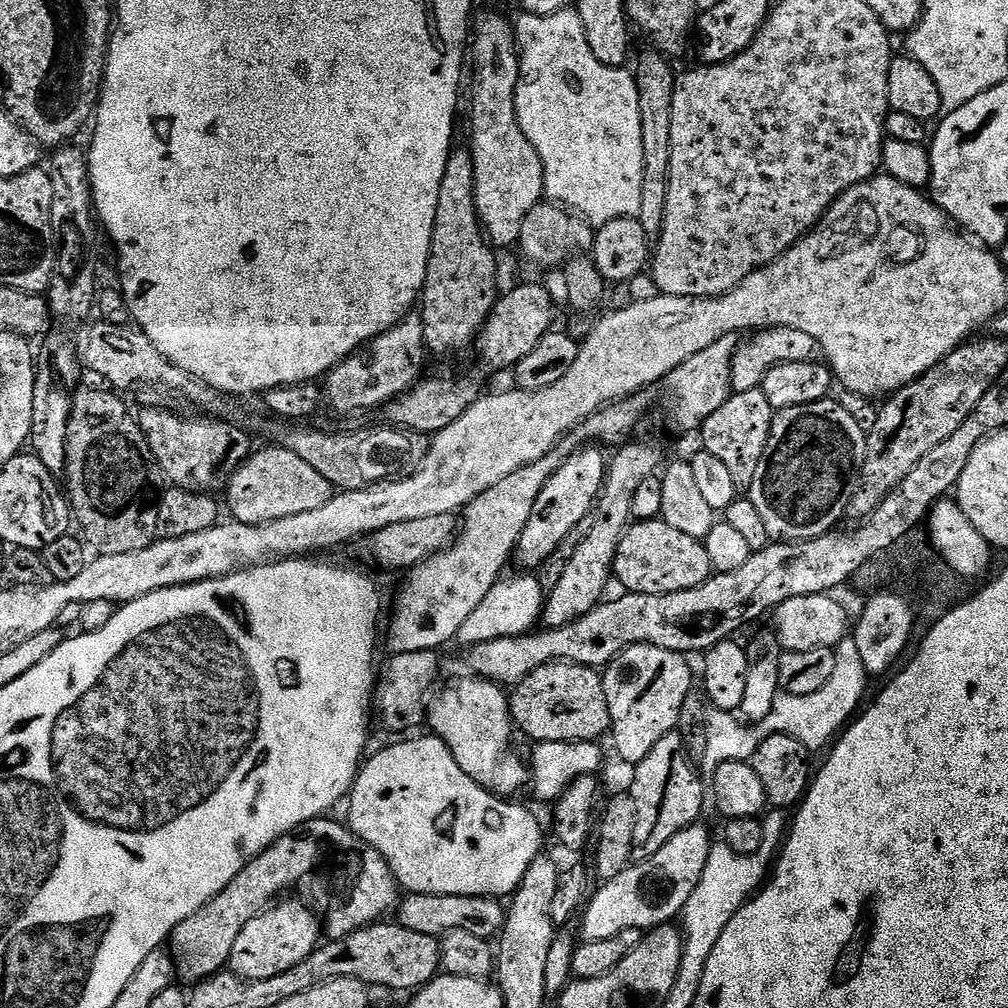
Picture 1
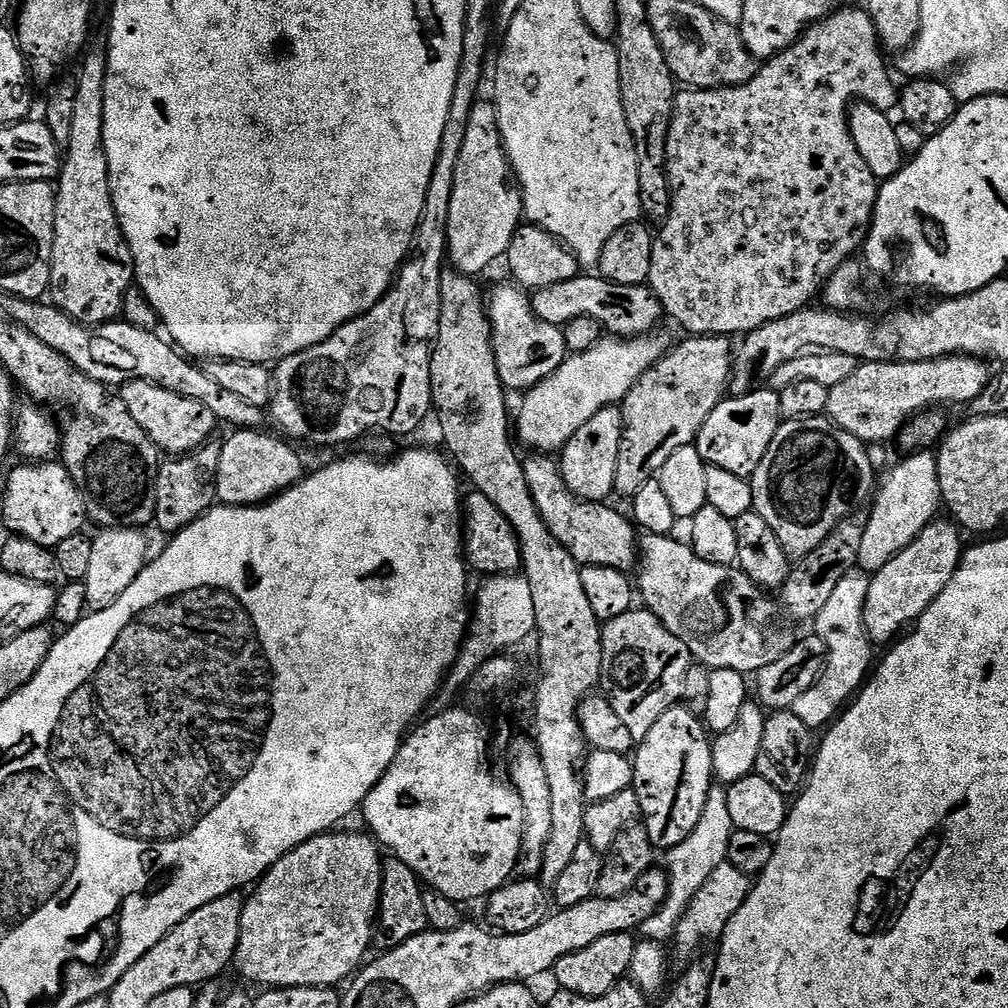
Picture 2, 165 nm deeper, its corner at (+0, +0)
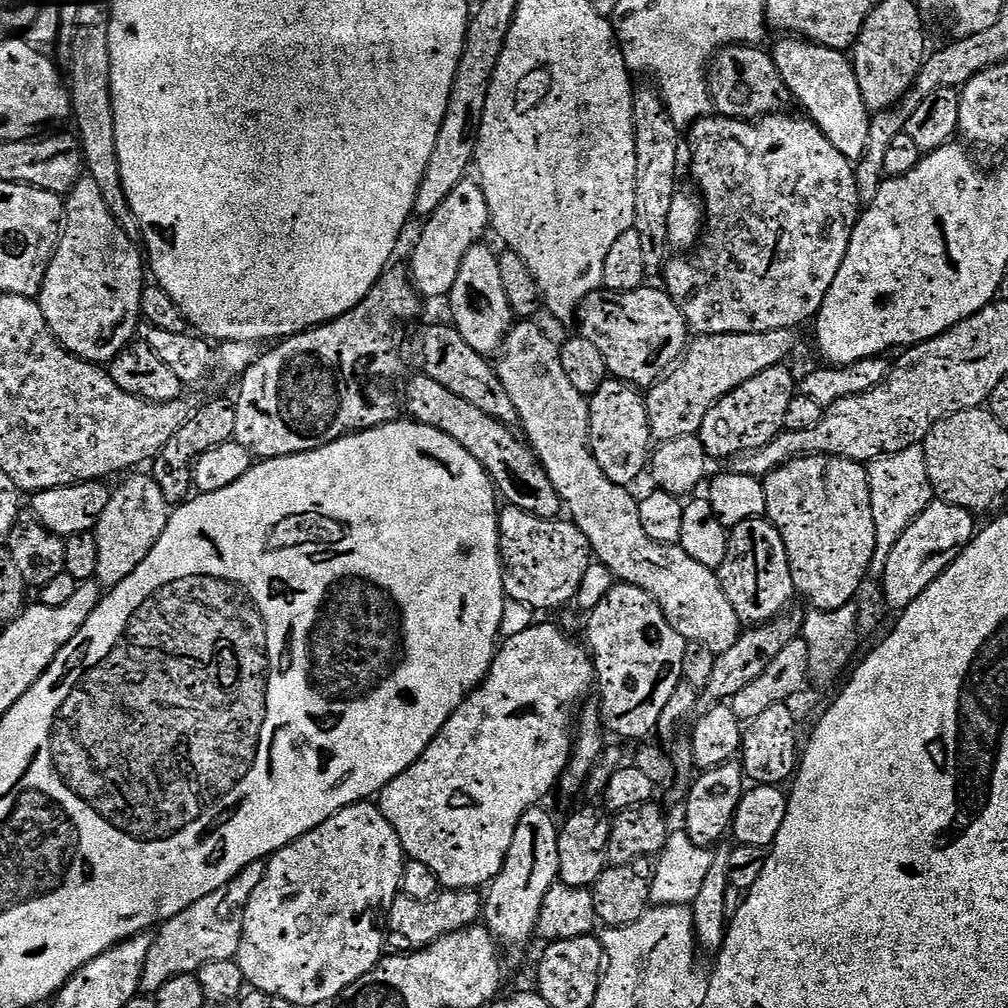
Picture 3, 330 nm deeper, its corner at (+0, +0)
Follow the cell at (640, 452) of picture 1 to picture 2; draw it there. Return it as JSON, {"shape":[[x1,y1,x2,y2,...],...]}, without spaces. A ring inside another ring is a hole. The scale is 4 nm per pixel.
{"shape":[[692,336,684,338,676,349,660,357,657,364,642,374,642,378,624,395,622,411,624,414,624,433,622,446,618,450,618,470,615,474,615,495,631,498,646,486,646,482,657,479,666,462,682,446,695,445,696,435,702,430,706,418,725,399,728,381,734,363,734,344,726,336]]}

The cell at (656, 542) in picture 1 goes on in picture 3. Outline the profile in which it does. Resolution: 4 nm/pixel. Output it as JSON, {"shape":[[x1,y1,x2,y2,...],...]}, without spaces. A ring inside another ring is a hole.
{"shape":[[423,374,412,376,405,382,404,404,408,407,407,415,416,423,441,428,450,434,450,438,454,438,454,442,458,442,458,446,462,446,462,450,470,450,470,454,474,454,474,458,478,458,478,462,488,471,497,493,507,503,542,518,557,518,561,515,558,490,554,490,536,453,519,435,516,437,512,433,513,429,509,425,490,418,486,410,478,410,478,406,466,402,466,398,458,398,458,394,446,390,446,386,438,386,434,378]]}

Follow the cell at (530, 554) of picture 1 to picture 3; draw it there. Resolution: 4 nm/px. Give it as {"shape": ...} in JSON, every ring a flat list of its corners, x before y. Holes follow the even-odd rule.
{"shape":[[609,378,588,400,588,409,588,440,592,444,592,453,598,466,602,466,602,474,606,474,610,482,632,486,643,472,645,475,650,464,650,453,654,448,644,396,633,385,626,384,619,378]]}

